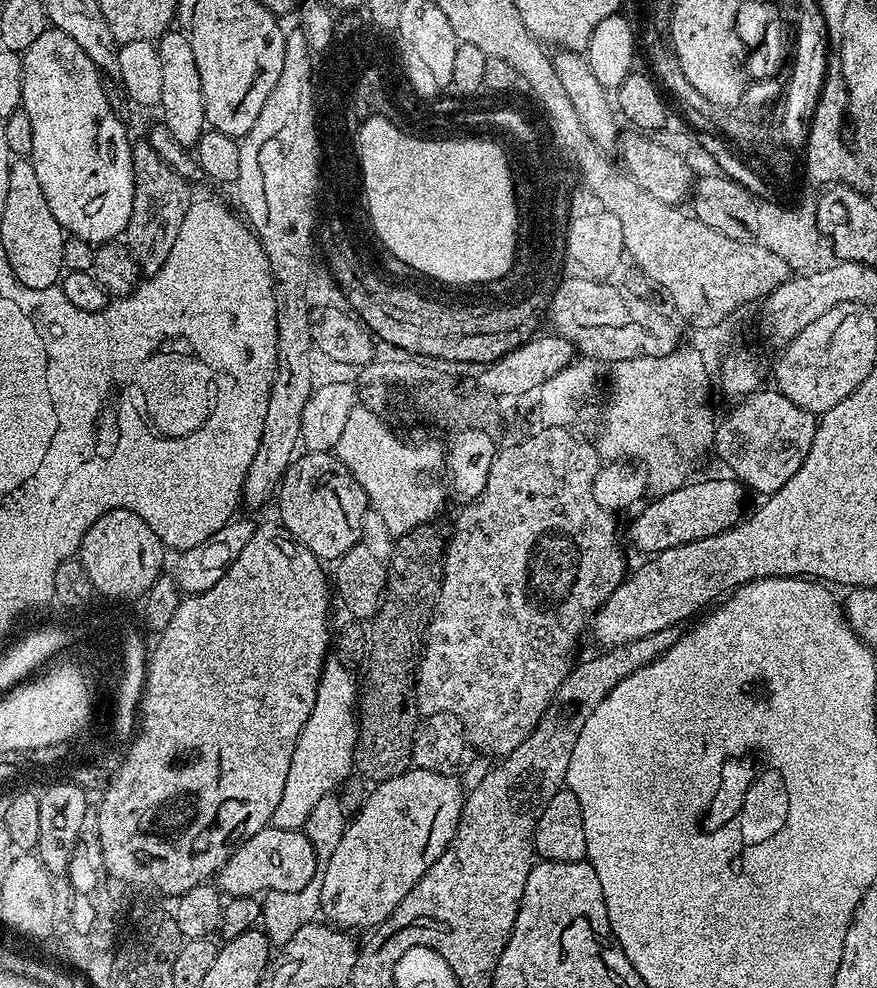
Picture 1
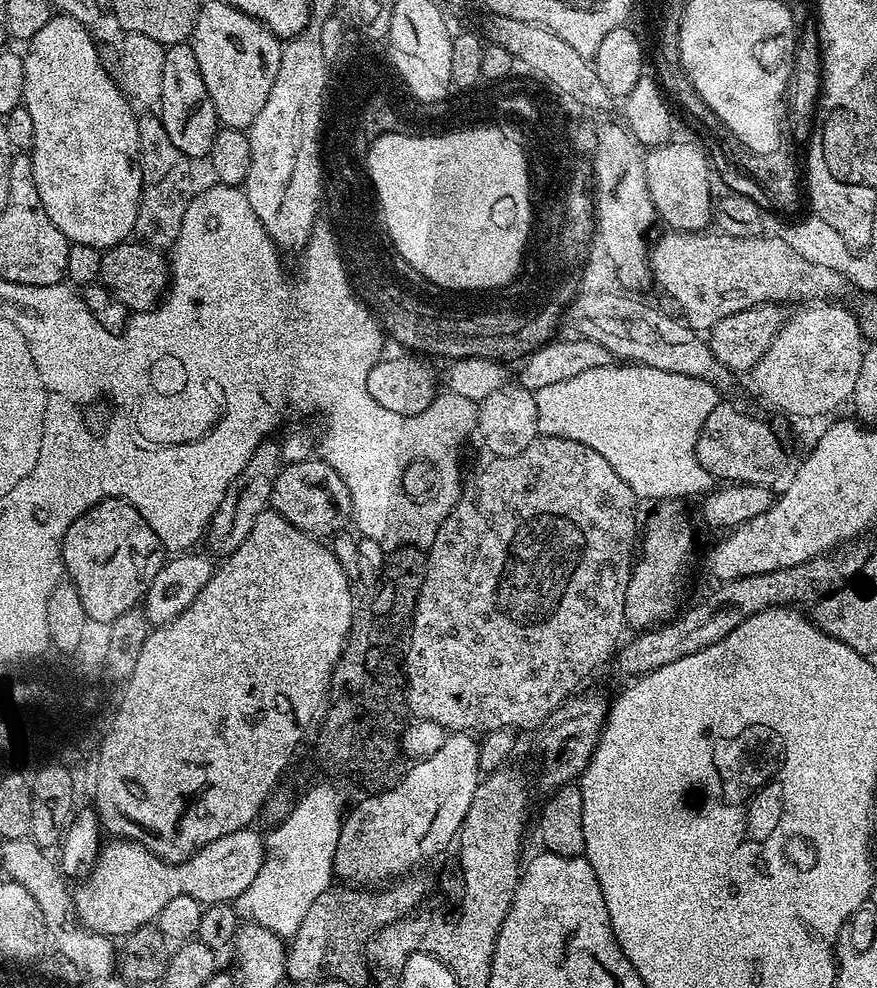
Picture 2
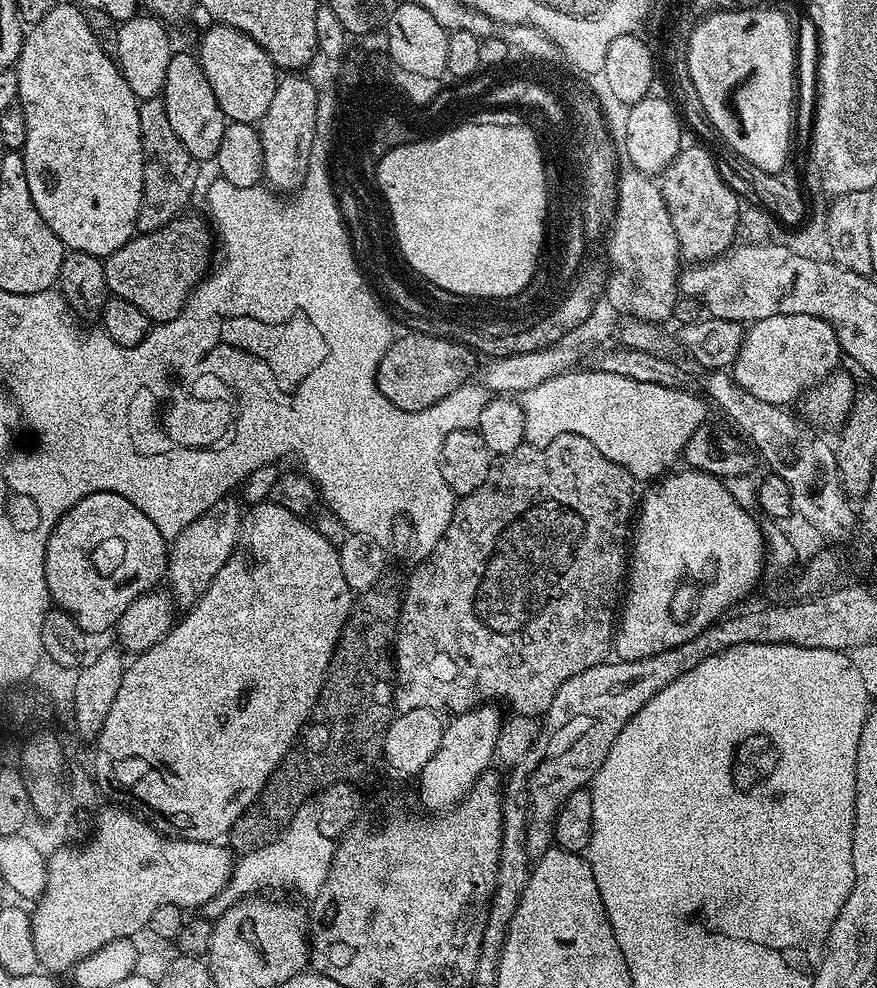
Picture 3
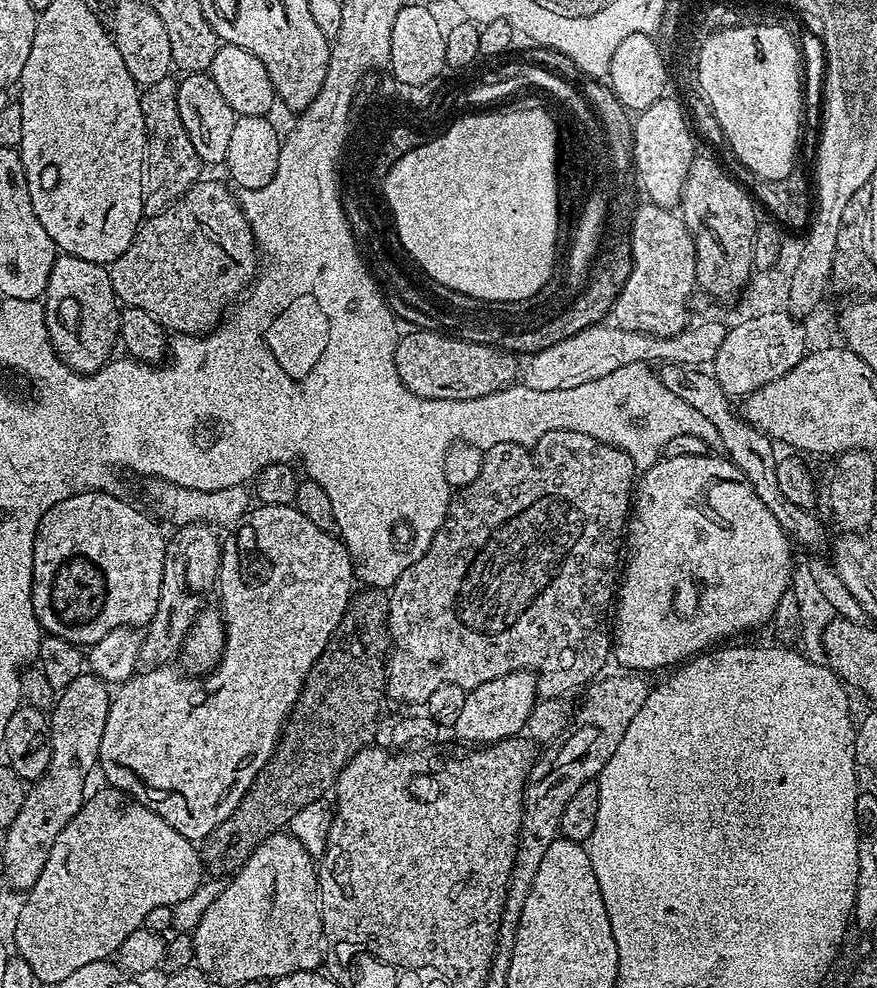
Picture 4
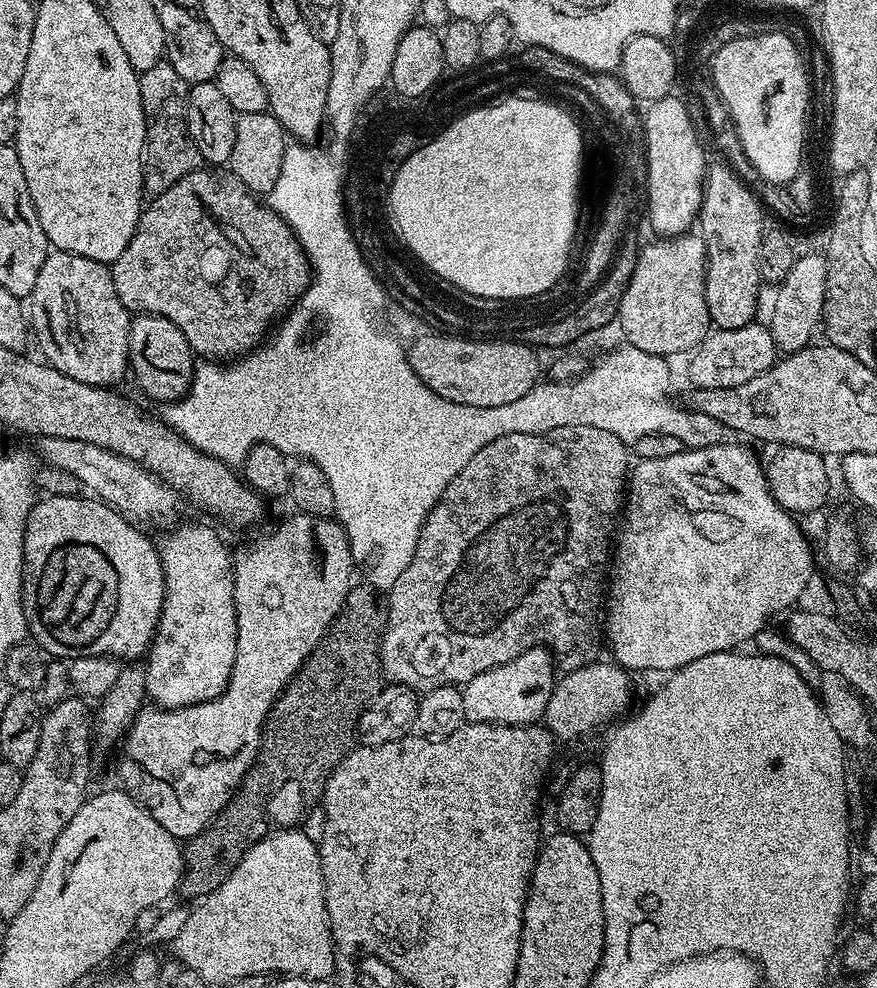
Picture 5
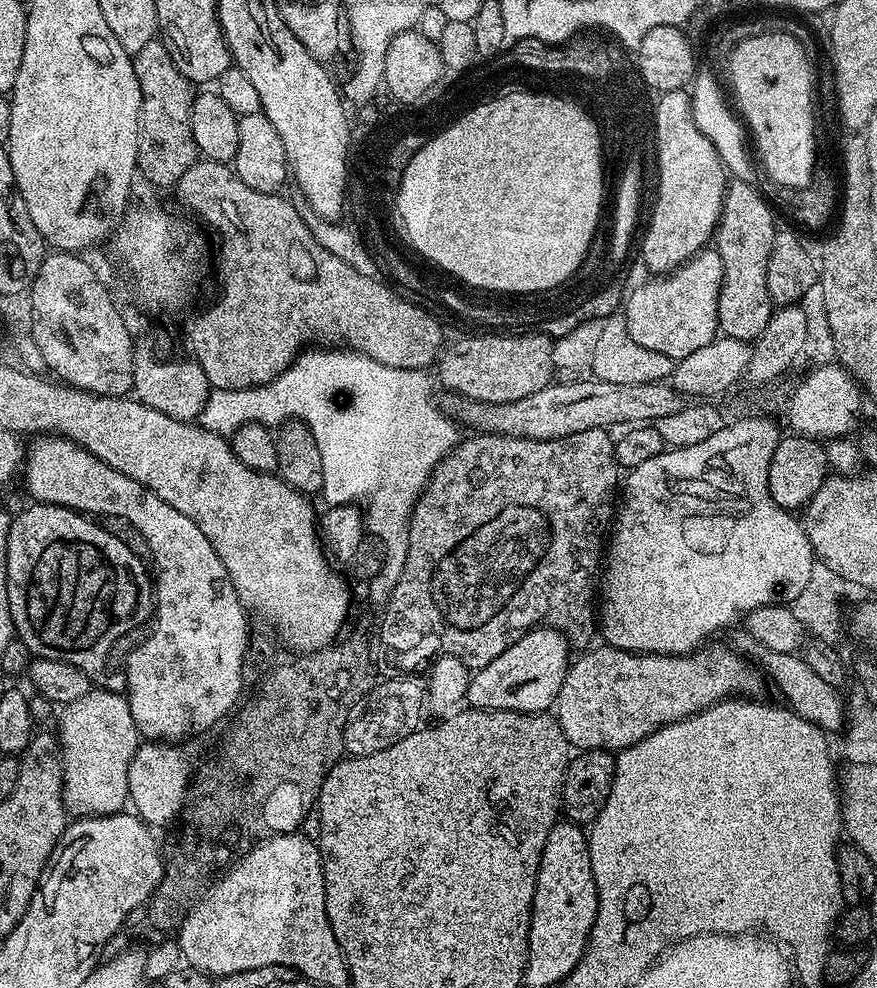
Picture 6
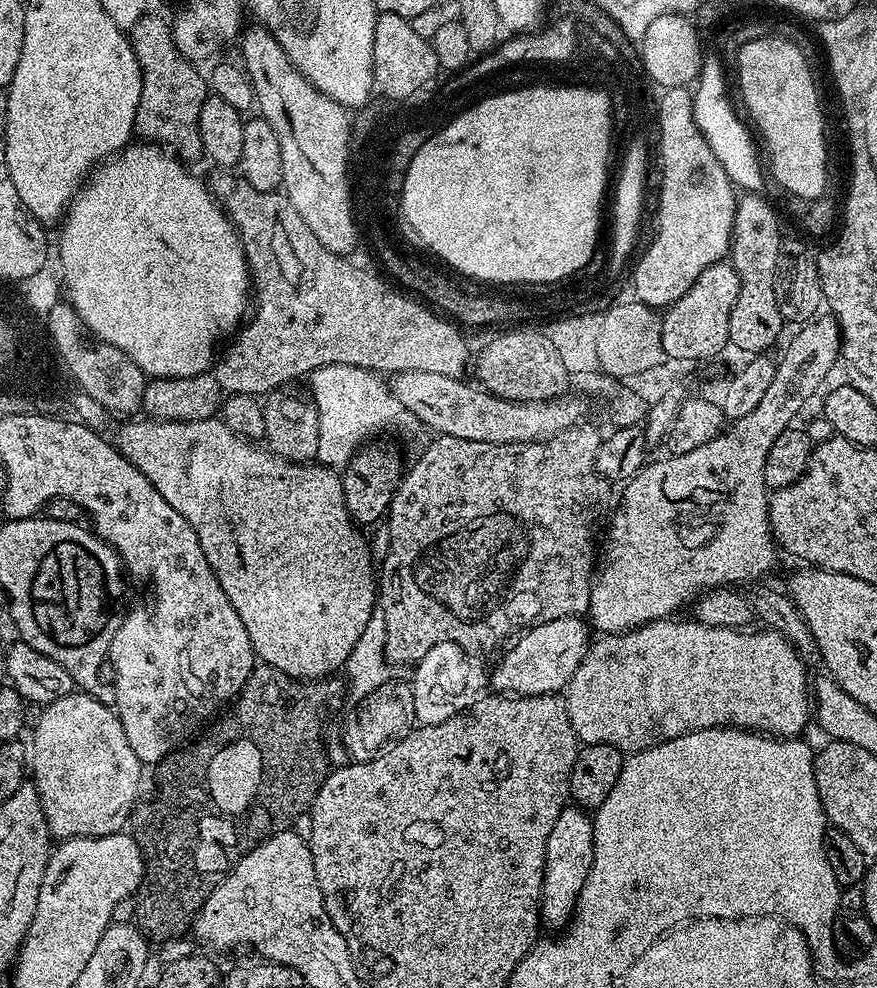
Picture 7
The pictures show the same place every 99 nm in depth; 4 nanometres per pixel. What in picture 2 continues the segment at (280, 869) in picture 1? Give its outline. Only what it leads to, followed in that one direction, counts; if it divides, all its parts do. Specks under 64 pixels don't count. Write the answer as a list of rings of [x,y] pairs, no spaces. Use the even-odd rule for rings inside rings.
[[[254,829],[234,830],[181,864],[169,864],[137,840],[112,838],[101,847],[92,872],[79,881],[80,889],[75,889],[76,920],[92,932],[121,937],[152,924],[166,902],[178,895],[189,895],[203,906],[233,902],[254,881],[265,858],[265,837]]]

